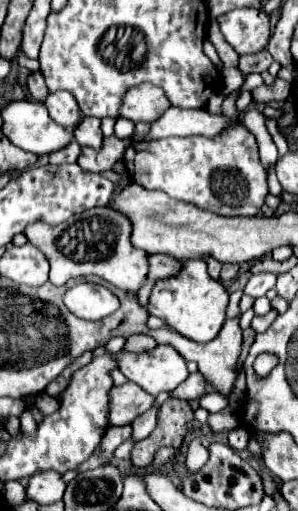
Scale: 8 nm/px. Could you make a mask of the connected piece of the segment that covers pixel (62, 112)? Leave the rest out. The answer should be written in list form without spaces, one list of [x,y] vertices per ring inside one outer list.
[[[55,91],[55,93],[49,93],[47,101],[45,101],[47,109],[49,109],[49,115],[59,123],[63,125],[65,129],[73,131],[81,119],[81,109],[75,101],[75,97],[69,93],[69,91]]]

